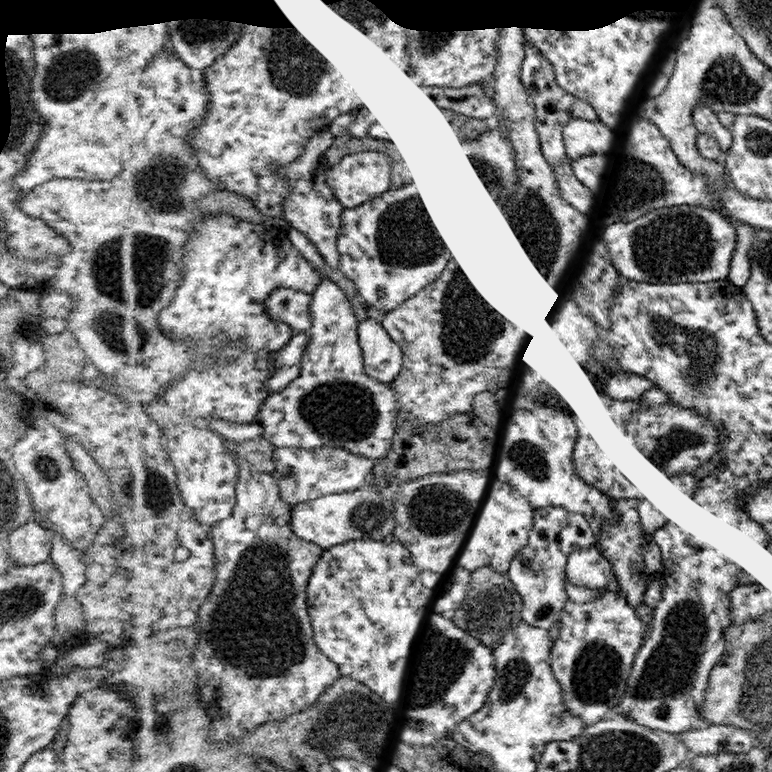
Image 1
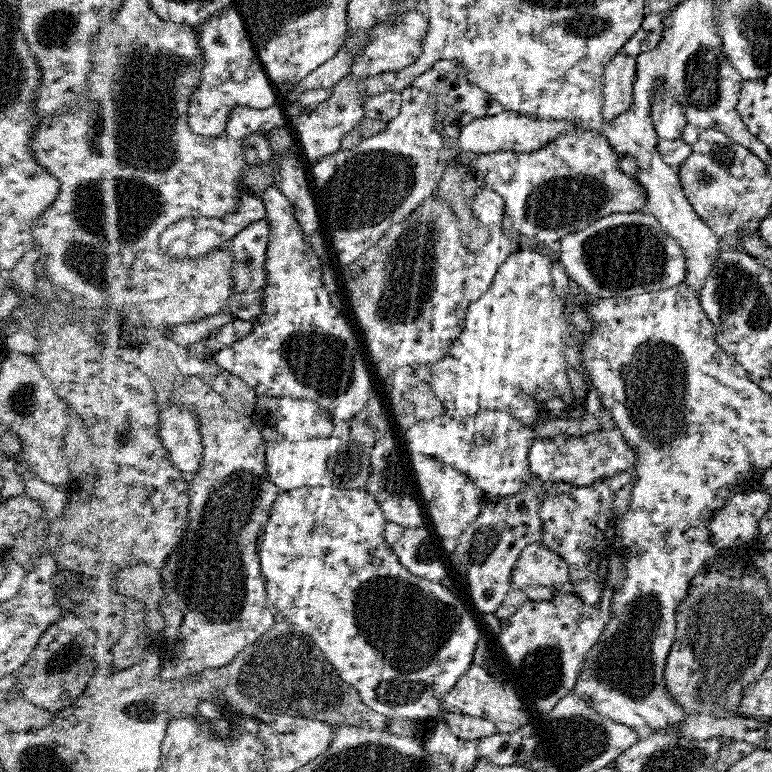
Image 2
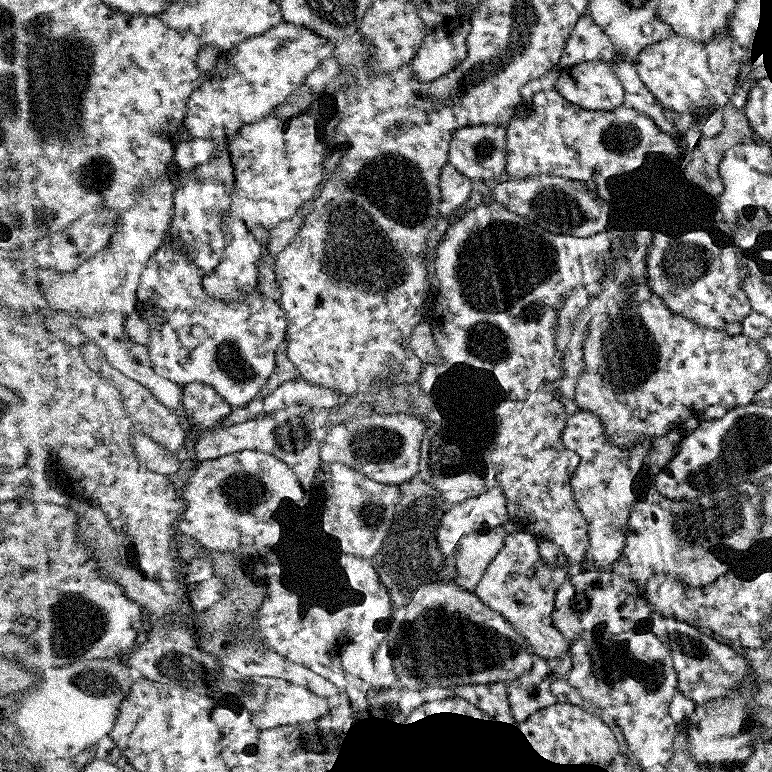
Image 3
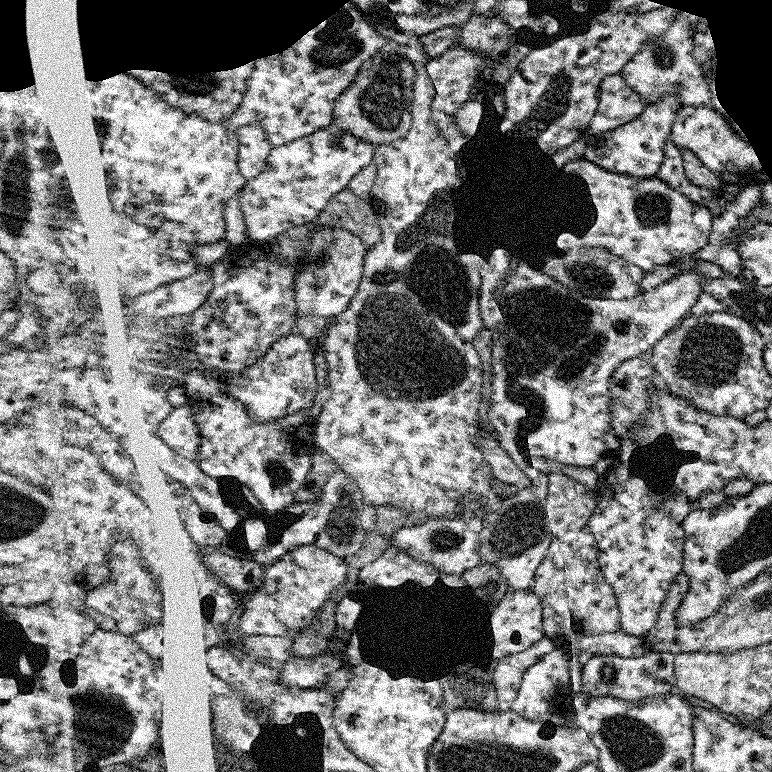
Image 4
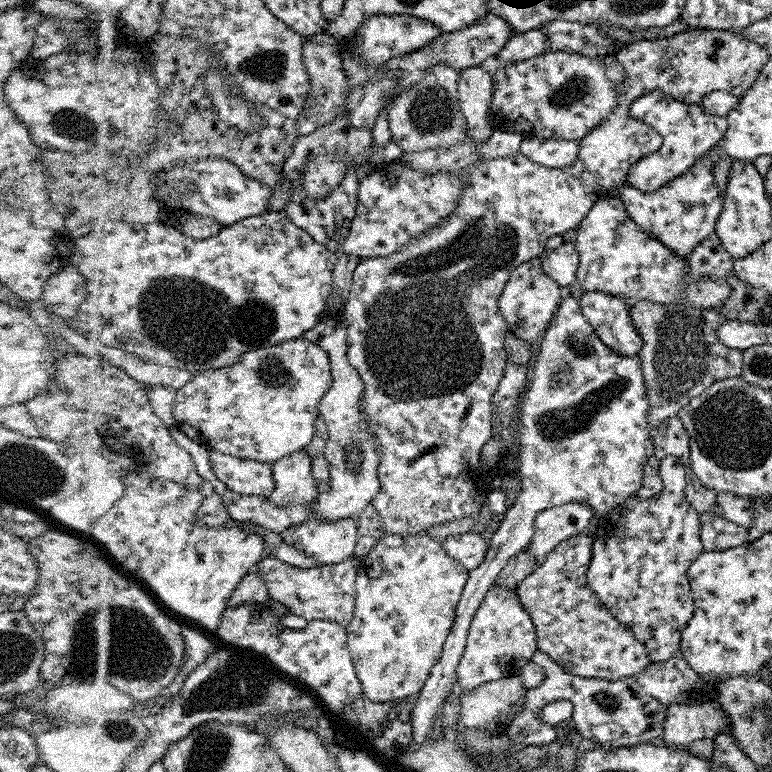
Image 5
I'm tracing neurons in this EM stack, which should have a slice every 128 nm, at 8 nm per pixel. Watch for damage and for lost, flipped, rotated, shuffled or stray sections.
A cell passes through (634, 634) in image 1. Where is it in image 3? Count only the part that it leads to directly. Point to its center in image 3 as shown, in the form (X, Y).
(519, 585)

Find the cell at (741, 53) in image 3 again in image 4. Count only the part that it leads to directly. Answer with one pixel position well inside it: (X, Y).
(708, 134)

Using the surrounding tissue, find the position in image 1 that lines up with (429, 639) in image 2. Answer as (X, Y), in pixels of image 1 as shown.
(438, 676)

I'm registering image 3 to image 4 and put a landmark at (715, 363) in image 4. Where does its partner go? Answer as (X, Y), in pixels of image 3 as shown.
(686, 282)

